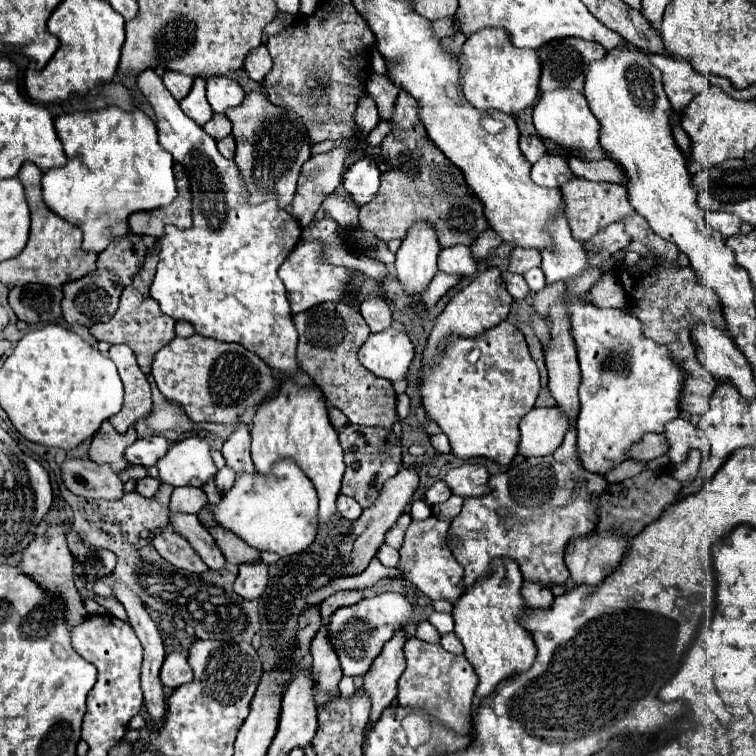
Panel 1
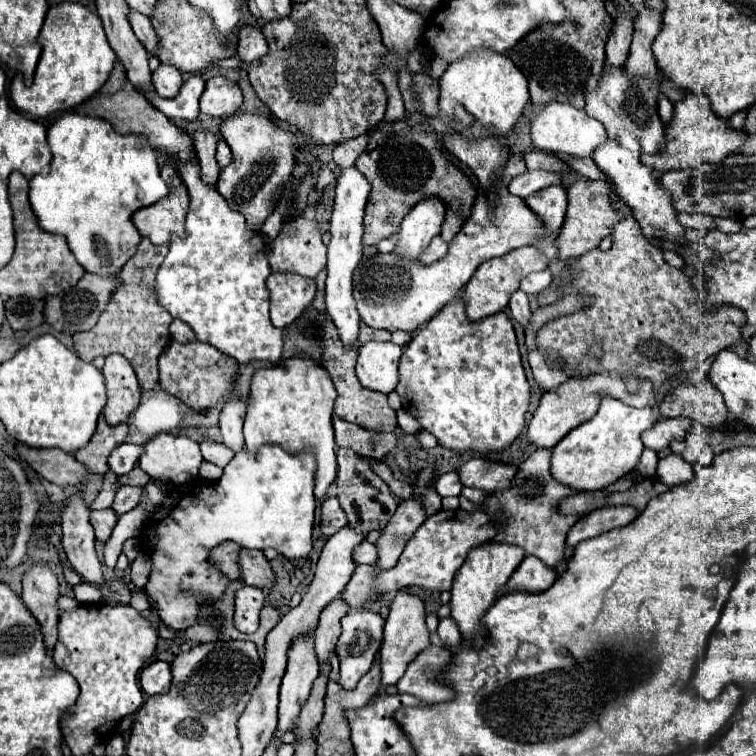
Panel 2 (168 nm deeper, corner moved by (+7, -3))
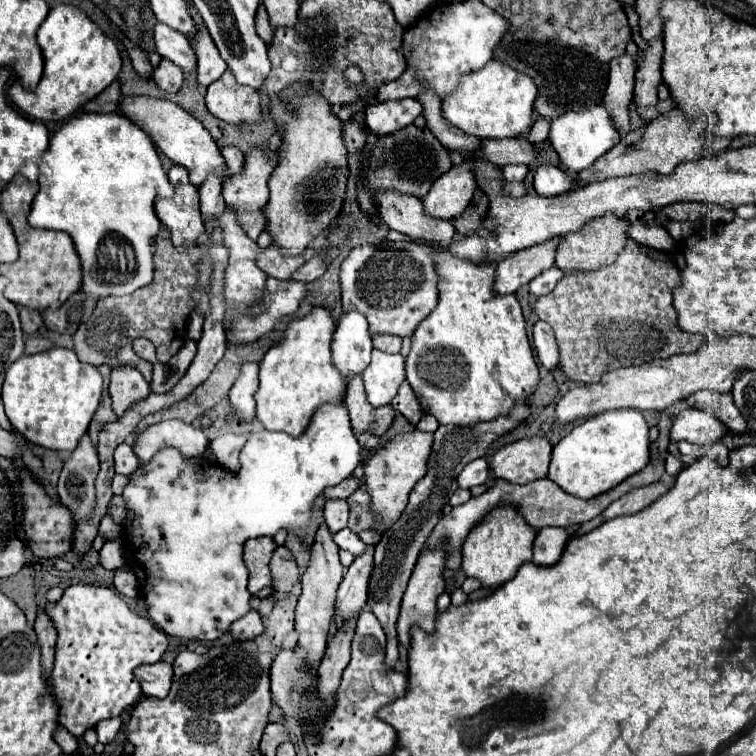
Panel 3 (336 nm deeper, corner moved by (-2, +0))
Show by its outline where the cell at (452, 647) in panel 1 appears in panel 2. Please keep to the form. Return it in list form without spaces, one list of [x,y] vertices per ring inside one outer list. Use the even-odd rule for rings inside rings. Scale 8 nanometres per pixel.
[[[445,617],[443,621],[439,621],[439,639],[441,643],[451,651],[451,649],[459,649],[459,643],[463,641],[461,639],[461,633],[459,633],[459,627],[455,625],[455,621],[451,617]]]

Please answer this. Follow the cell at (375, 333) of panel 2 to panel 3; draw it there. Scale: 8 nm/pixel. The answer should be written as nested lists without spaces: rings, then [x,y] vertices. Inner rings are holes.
[[[374,336],[372,342],[374,342],[374,348],[390,354],[400,352],[400,346],[402,346],[402,340],[398,336]]]

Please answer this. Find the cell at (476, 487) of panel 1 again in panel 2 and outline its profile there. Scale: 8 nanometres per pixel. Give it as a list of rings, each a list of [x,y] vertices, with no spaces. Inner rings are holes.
[[[469,459],[457,469],[457,475],[465,487],[475,487],[487,493],[497,493],[509,487],[517,467],[501,465],[485,459]]]

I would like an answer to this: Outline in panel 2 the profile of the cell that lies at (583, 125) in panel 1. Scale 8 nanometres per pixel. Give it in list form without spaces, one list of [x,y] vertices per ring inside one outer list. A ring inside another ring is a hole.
[[[545,103],[543,111],[531,121],[531,139],[537,149],[547,153],[567,153],[573,157],[589,157],[601,143],[605,143],[607,133],[603,123],[591,119],[585,111],[575,109],[571,103]]]

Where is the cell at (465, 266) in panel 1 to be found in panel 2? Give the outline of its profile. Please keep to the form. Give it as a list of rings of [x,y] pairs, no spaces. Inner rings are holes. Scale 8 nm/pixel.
[[[437,235],[437,237],[433,239],[433,243],[425,249],[425,255],[421,257],[421,263],[423,263],[423,265],[433,265],[435,261],[443,259],[443,257],[447,255],[447,251],[449,251],[449,245]]]

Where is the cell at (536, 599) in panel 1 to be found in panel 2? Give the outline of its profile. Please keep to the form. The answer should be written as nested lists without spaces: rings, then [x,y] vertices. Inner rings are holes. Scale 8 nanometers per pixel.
[[[525,557],[517,571],[511,575],[509,583],[505,585],[505,593],[523,591],[523,593],[543,593],[547,591],[557,579],[557,571],[549,571],[539,559]]]

